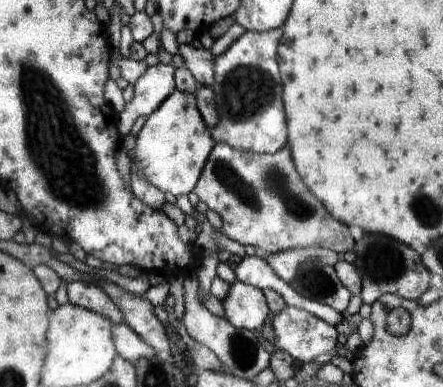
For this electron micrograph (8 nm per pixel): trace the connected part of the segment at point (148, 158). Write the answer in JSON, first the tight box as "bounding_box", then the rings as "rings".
{"bounding_box":[130,88,216,196],"rings":[[[177,88],[150,114],[135,139],[130,166],[134,163],[148,182],[163,193],[170,192],[174,196],[188,195],[194,190],[216,143],[198,110],[195,92],[187,93]]]}

